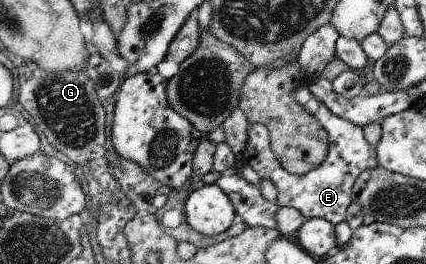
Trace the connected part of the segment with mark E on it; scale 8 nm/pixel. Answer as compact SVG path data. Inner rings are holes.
M301 85L294 90L293 99L311 117L315 117L320 126L327 132L329 147L325 161L314 170L303 175L293 175L286 172L270 148L270 134L260 123L251 123L247 130L247 146L242 156L242 163L251 166L262 180L270 180L277 189L279 207L292 207L301 212L305 219L323 218L333 226L346 221L346 213L352 204L350 194L357 178L367 170L379 167L376 147L371 146L364 138L361 126L348 122L333 115L313 94L307 85Z

